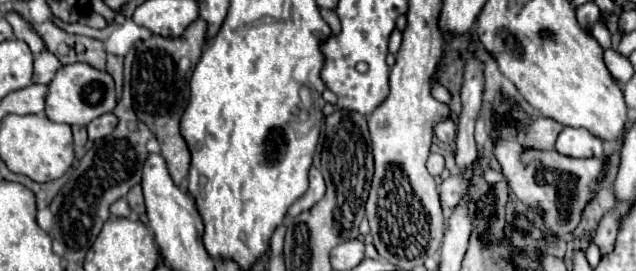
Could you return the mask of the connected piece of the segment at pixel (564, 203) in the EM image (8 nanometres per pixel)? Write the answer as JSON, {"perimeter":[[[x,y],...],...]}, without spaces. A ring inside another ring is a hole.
{"perimeter":[[[518,104],[514,105],[503,121],[496,114],[491,116],[490,136],[493,143],[493,154],[498,163],[502,165],[502,171],[514,191],[514,195],[530,209],[540,209],[540,217],[544,223],[544,229],[556,237],[564,239],[570,235],[580,219],[586,205],[596,197],[594,187],[604,179],[608,157],[590,157],[590,159],[574,159],[560,155],[558,151],[526,151],[518,143],[519,134],[528,126],[528,115]]]}

